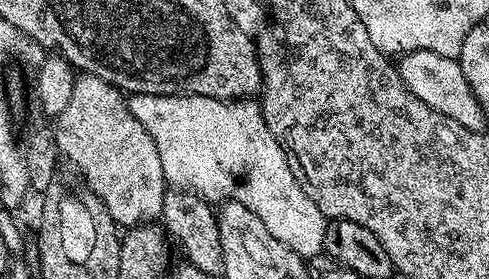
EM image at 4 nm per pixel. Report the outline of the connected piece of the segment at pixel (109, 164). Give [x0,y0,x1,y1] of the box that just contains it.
[55,74,167,226]

